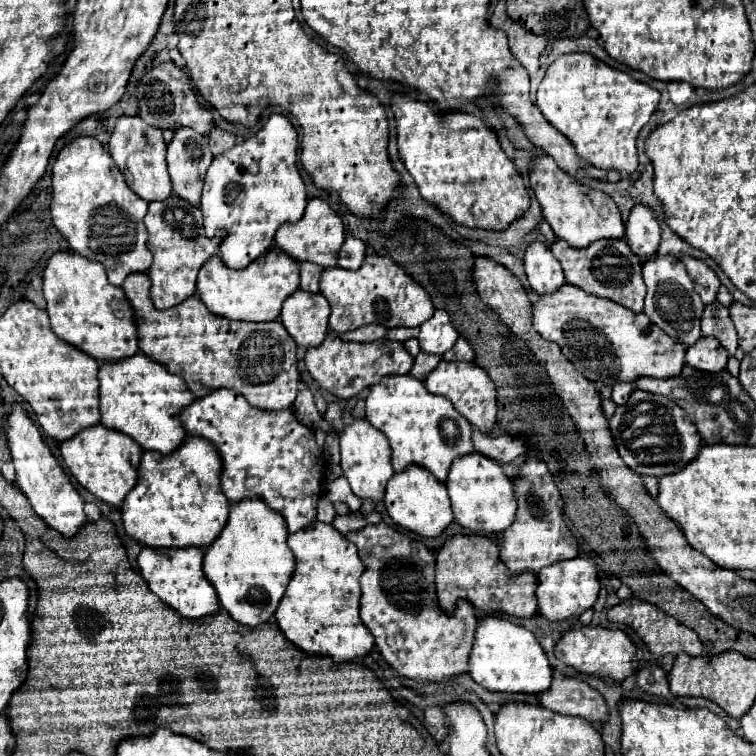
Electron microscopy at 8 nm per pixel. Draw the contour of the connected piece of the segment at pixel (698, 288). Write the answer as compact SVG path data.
M681 256L681 262L685 264L689 278L695 282L695 292L701 296L701 300L705 304L715 302L719 286L721 286L717 274L705 262L695 260L691 256Z

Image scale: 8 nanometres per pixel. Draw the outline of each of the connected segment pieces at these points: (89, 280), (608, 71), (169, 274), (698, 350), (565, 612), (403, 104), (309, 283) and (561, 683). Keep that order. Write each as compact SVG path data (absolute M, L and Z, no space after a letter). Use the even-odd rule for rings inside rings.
M57 252L43 270L43 294L53 332L99 362L117 362L139 352L135 314L125 292L107 280L103 264L75 252Z
M563 54L547 70L543 84L537 90L535 104L543 112L547 122L569 138L577 154L587 164L601 170L617 170L621 176L629 176L637 170L637 150L635 150L637 134L649 122L651 114L657 110L659 92L647 84L635 82L629 74L595 60L595 56L591 54Z
M171 194L163 202L151 202L149 212L145 216L145 226L149 230L149 250L153 254L153 264L149 268L151 278L151 296L153 304L159 310L173 308L181 304L185 298L195 294L197 284L197 272L201 270L201 264L217 254L217 248L221 244L219 232L215 238L205 236L203 228L203 214L197 206L191 206L189 202L181 200L179 196Z
M699 338L687 348L687 364L701 372L721 372L727 366L729 354L713 338Z
M585 558L563 560L559 564L543 568L537 574L537 578L539 578L539 586L535 594L539 600L539 614L551 622L561 622L571 616L581 616L585 610L593 608L599 596L599 588L601 588L595 566Z
M393 94L391 102L397 120L397 144L399 144L401 160L409 170L409 174L413 176L421 196L427 202L431 202L441 212L449 214L459 226L467 226L467 228L485 228L485 230L501 232L523 216L523 212L531 204L529 192L515 164L503 152L497 134L489 130L481 118L465 112L451 112L441 116L435 112L433 106L411 100L405 94Z
M301 262L301 288L305 288L305 292L319 292L319 276L323 272L323 268L319 268L317 264L311 262Z
M553 678L551 688L539 694L539 702L547 710L579 716L597 726L609 718L605 698L579 678Z

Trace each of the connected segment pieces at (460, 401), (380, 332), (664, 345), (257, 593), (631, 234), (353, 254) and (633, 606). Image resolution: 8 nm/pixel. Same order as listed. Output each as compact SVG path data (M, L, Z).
M441 360L437 368L427 376L425 388L431 394L445 396L453 402L455 410L463 414L475 428L481 432L491 432L495 428L495 414L497 414L497 394L495 394L495 384L487 376L483 368L479 368L473 362L445 362Z
M365 326L365 328L357 328L353 332L345 332L339 338L343 342L375 342L375 340L385 338L385 334L387 334L387 330L381 326Z
M571 284L533 304L533 326L545 340L559 344L567 360L591 382L615 386L643 376L673 378L685 366L685 346L649 322L649 316L629 312L617 302L591 296Z
M241 500L231 506L229 522L221 536L205 550L203 572L213 584L219 604L231 614L233 620L255 628L267 622L281 598L297 564L293 552L287 546L287 528L279 512L273 512L263 500Z
M635 206L625 222L625 242L635 256L649 260L657 254L661 240L659 224L647 206Z
M349 236L345 240L341 252L339 252L339 258L337 258L339 260L339 266L341 268L347 268L347 270L357 270L363 264L365 256L367 256L365 250L367 250L367 244L363 240Z
M627 598L627 600L623 600L621 604L609 608L609 610L607 610L607 618L609 618L609 622L617 622L617 624L627 624L627 626L631 626L631 628L637 632L637 636L645 642L645 646L649 648L649 652L651 652L653 656L681 654L681 652L685 652L685 654L689 654L689 656L701 656L701 650L703 650L703 648L701 648L699 636L697 636L691 628L683 626L683 624L677 622L673 616L665 614L663 610L659 610L657 606L653 606L653 604L649 604L649 602L641 602L641 600L635 600L635 598Z

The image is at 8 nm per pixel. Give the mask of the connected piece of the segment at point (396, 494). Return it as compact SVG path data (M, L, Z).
M409 466L405 472L399 472L389 480L385 492L385 508L397 526L425 538L435 538L443 534L453 522L447 488L429 470L421 466Z

